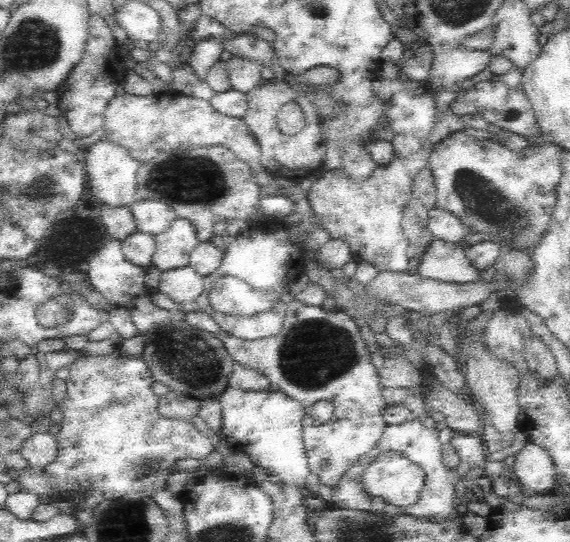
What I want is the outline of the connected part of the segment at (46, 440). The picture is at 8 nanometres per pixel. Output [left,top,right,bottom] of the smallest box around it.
[18,430,59,471]

